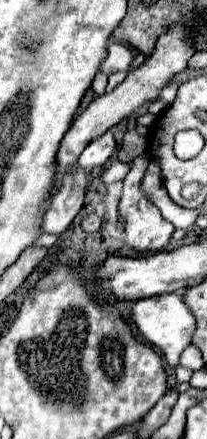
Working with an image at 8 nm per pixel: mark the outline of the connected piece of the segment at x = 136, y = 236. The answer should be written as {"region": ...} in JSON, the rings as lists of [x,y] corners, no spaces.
{"region":[[[141,154],[133,160],[131,172],[125,176],[123,180],[123,194],[121,194],[121,202],[119,202],[119,218],[123,218],[123,226],[125,226],[125,246],[137,252],[159,252],[169,244],[169,238],[175,230],[175,226],[171,222],[167,222],[159,208],[149,200],[149,196],[143,190],[143,176],[149,164],[149,156]]]}

